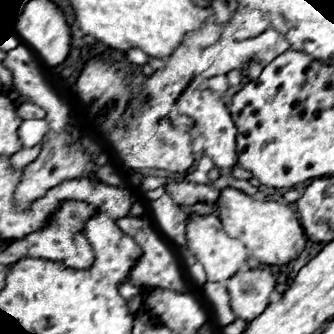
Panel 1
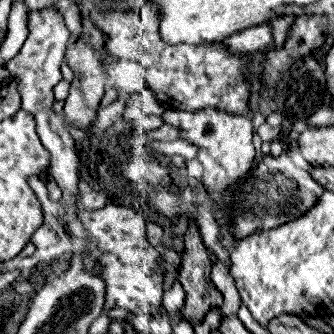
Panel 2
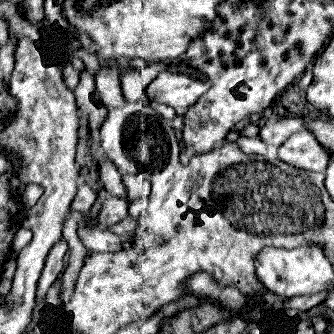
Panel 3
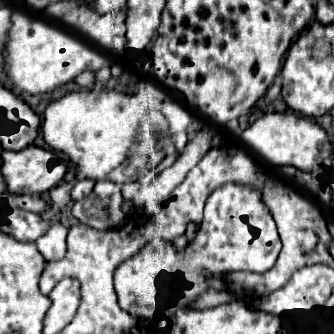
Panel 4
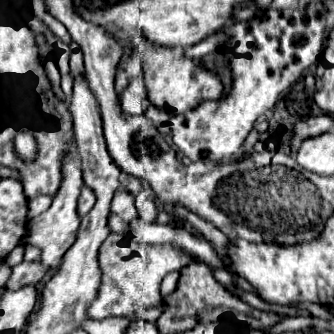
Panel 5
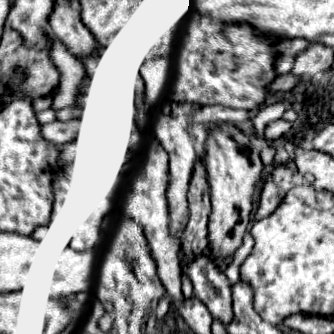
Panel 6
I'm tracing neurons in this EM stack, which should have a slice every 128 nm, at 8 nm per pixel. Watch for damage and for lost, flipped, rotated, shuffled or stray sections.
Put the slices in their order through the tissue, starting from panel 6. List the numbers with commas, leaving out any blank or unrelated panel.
6, 2, 5, 3, 4, 1

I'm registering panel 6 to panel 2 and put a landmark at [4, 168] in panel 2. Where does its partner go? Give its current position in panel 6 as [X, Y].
[1, 170]

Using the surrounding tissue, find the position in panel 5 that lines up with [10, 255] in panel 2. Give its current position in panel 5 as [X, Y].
[7, 256]

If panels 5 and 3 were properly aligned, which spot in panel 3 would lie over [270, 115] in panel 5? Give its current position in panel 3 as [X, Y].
[266, 111]

